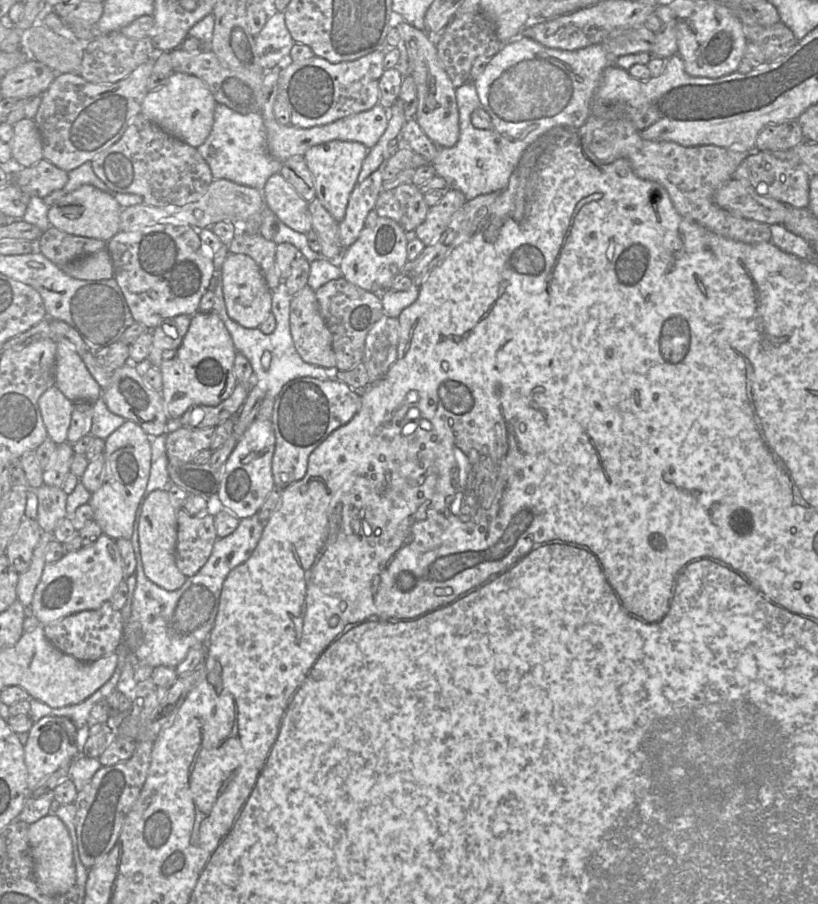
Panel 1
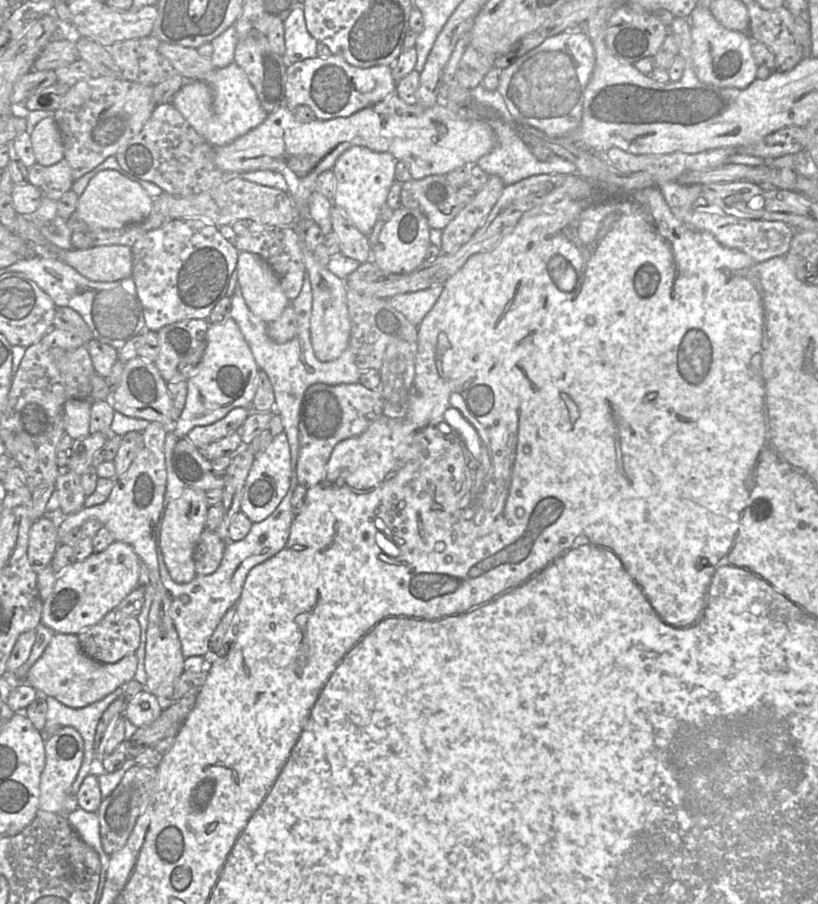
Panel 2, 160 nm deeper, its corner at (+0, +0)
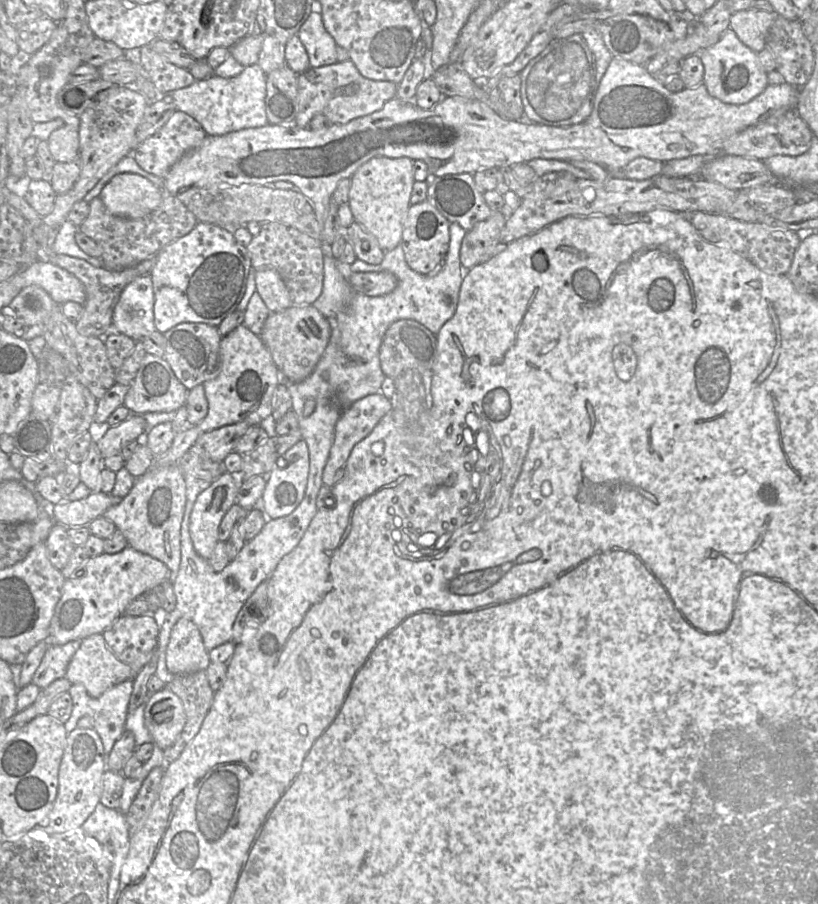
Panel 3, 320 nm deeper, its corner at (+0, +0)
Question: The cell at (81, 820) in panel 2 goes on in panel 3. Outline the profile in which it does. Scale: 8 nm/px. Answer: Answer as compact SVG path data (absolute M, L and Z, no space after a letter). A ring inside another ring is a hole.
M99 803L82 824L81 830L108 849L112 857L110 878L119 879L130 843L124 815L119 810L106 808Z

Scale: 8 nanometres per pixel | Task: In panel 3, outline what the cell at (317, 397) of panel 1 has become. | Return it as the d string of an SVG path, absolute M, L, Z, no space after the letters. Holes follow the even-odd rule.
M380 392L367 395L355 401L350 407L342 412L335 425L333 443L322 473L322 482L325 486L332 487L343 478L346 462L353 447L367 437L381 419L391 411L393 411L392 404L384 394Z

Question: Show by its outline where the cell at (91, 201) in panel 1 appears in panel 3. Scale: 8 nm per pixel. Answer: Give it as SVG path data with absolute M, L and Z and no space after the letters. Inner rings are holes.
M134 173L113 176L99 194L111 214L129 219L149 214L160 205L163 197L163 189Z

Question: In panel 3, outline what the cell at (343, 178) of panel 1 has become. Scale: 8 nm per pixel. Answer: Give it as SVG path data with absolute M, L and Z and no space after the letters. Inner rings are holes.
M375 157L363 164L350 178L348 205L354 220L361 224L378 241L384 251L396 248L402 239L403 224L411 206L414 178L414 160Z

